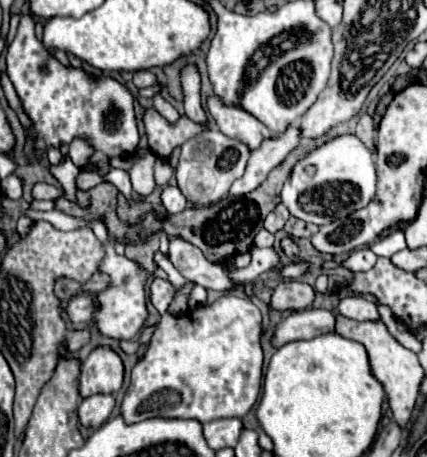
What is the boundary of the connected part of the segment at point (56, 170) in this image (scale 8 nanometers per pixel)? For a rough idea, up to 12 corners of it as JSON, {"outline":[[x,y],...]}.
{"outline":[[66,157],[62,165],[48,165],[70,201],[76,201],[80,169]]}

